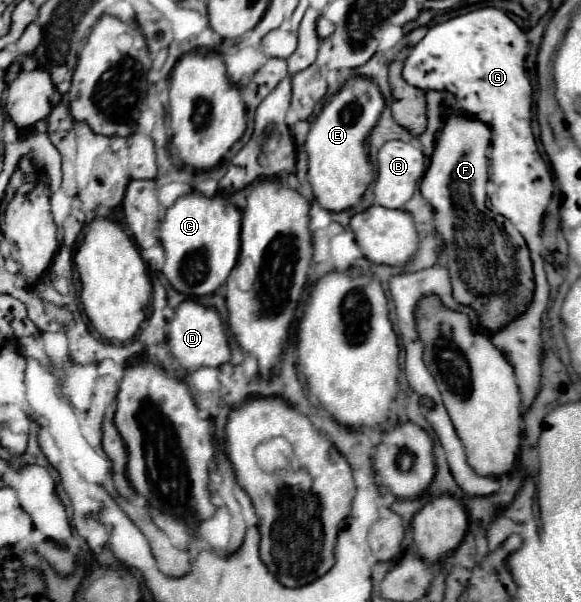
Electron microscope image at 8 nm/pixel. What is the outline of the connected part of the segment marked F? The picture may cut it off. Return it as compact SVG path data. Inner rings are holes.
M448 117L436 139L432 163L420 183L420 193L434 209L436 233L442 237L442 249L448 257L446 267L450 271L454 299L458 305L476 311L482 329L496 333L530 307L534 297L534 271L524 237L510 221L490 213L486 207L488 145L488 125L470 117Z

